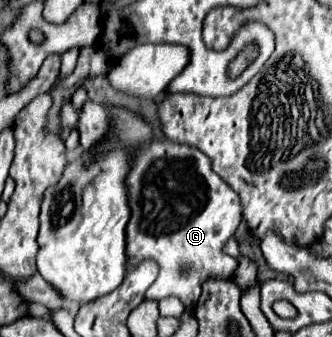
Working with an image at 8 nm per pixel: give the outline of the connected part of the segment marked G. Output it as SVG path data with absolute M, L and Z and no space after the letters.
M148 141L134 149L132 167L124 179L128 189L128 207L130 219L126 225L126 255L130 265L138 265L144 259L158 263L160 273L156 281L148 287L144 299L160 301L164 297L178 297L188 311L196 307L196 301L202 293L202 285L208 279L228 279L232 277L238 261L222 253L224 243L236 233L242 221L242 205L238 193L232 191L226 181L222 181L210 169L210 159L192 145L180 145L174 141Z

